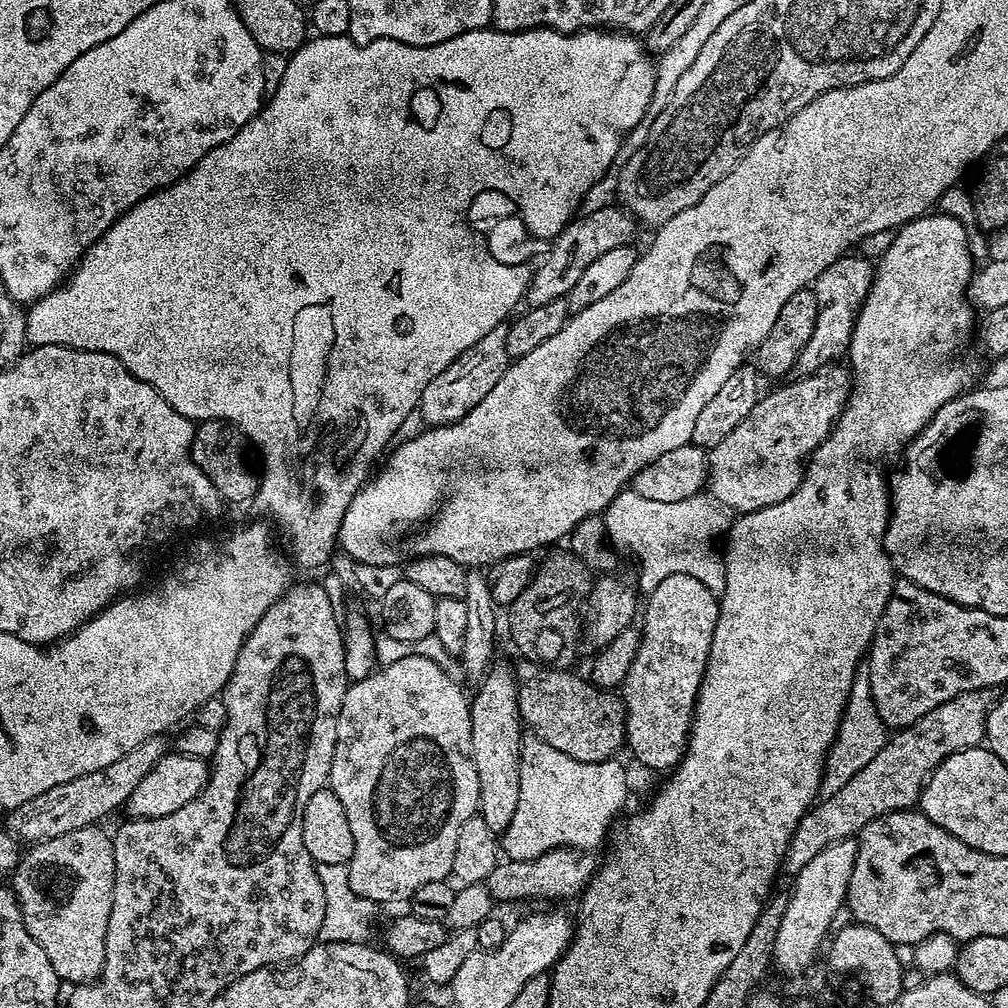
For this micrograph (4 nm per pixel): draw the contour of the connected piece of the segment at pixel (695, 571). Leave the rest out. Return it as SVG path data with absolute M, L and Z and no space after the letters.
M621 490L602 513L607 539L636 559L636 568L640 571L638 588L644 594L652 592L654 586L658 586L662 578L670 578L670 574L690 574L690 578L698 578L711 592L723 592L724 561L716 543L719 540L721 543L730 527L728 516L729 509L703 495L682 502L653 502L631 490Z

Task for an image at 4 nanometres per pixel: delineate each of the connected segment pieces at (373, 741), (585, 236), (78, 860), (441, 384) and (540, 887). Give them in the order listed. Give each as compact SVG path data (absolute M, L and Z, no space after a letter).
M410 655L400 658L393 664L377 667L368 677L349 683L346 694L342 698L342 706L338 714L338 730L336 731L336 749L332 759L332 775L330 787L346 810L346 818L350 818L350 834L354 834L354 854L347 862L350 890L367 900L374 900L381 905L391 900L411 901L418 886L426 886L426 882L448 880L452 876L454 866L454 845L458 843L458 830L462 830L462 822L466 818L477 815L480 807L480 791L478 790L478 774L472 761L472 709L469 697L451 680L449 669L434 663L430 658Z
M620 206L594 210L594 214L580 214L569 220L568 225L547 245L548 253L540 265L532 268L526 300L531 307L544 306L548 302L563 300L578 282L578 278L606 250L614 250L619 244L631 245L632 235L638 229L637 221Z
M93 826L82 830L70 830L62 838L43 840L40 844L31 845L21 855L10 876L10 887L16 893L16 901L24 919L30 938L46 950L50 966L60 975L61 981L75 986L87 984L101 975L106 954L107 922L110 921L112 891L116 859L112 849L112 836L103 832L103 827Z
M507 323L499 324L494 330L490 330L490 334L478 338L478 342L470 346L470 350L458 354L450 367L442 370L442 374L438 374L438 378L431 380L426 390L422 390L419 408L428 426L458 422L470 410L474 410L474 406L478 406L478 402L482 402L482 398L486 398L486 394L494 390L494 386L498 386L498 378L502 378L510 363L507 352L508 327Z
M553 848L552 851L544 852L541 856L533 856L531 860L508 860L498 863L494 866L494 870L490 870L490 874L482 883L488 888L489 894L496 902L500 902L500 900L528 900L538 896L544 900L564 900L567 896L576 898L592 881L592 874L598 867L597 861L592 861L588 856L591 855L580 850Z

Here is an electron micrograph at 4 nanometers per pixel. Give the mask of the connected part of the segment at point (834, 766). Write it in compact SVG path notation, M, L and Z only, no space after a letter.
M861 666L852 682L850 698L844 707L844 716L840 720L840 728L836 732L836 741L824 759L824 778L820 783L821 799L834 796L842 786L858 773L889 740L889 729L884 727L882 718L878 718L878 710L874 706L874 698L870 694L870 678L867 667Z

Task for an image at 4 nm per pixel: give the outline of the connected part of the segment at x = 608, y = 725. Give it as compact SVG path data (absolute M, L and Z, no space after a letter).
M521 659L520 665L515 665L516 697L521 721L532 727L531 735L535 739L554 746L554 750L562 750L570 754L570 758L578 758L578 762L600 762L611 760L617 755L619 748L625 747L624 738L624 702L615 691L596 688L582 675L575 676L572 672L560 668L564 666L549 666L534 660Z

